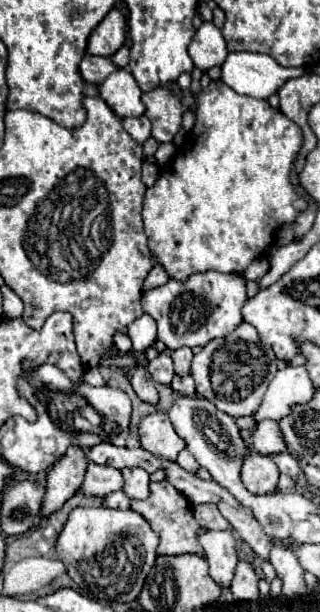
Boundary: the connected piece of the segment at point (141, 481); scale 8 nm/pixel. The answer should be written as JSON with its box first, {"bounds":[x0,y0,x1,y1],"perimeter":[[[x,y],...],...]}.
{"bounds":[122,468,150,500],"perimeter":[[[124,468],[122,470],[124,474],[124,492],[130,496],[130,498],[138,498],[138,500],[144,500],[150,490],[148,490],[148,484],[150,484],[150,474],[144,470],[144,468]]]}

